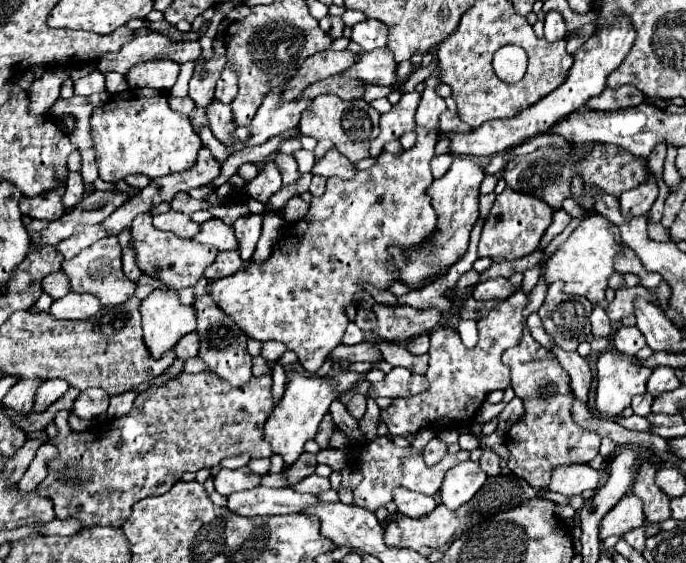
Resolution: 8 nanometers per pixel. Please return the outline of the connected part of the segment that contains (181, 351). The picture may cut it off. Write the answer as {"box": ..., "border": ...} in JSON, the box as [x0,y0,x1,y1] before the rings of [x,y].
{"box":[175,333,199,361],"border":[[[187,333],[175,345],[175,353],[183,361],[189,359],[189,357],[195,357],[197,355],[197,349],[199,349],[199,345],[197,345],[197,333]]]}

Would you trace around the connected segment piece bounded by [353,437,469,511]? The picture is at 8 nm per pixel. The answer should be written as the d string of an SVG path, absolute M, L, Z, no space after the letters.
M375 437L373 441L365 441L359 447L353 447L355 453L355 461L357 461L357 469L363 475L363 481L353 489L353 505L365 507L369 511L377 511L379 507L385 507L389 501L393 501L393 489L397 487L405 487L405 489L415 489L421 491L425 495L435 495L441 487L441 481L445 477L445 473L461 463L469 459L469 451L459 451L455 455L447 455L443 457L437 465L427 467L423 461L423 453L417 451L415 447L397 447L391 439L387 437Z

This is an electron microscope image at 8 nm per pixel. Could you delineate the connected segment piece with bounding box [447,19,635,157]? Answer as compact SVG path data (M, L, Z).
M629 19L599 27L599 31L593 33L585 41L585 45L573 55L575 63L573 63L567 79L553 93L549 93L547 97L537 101L537 105L531 105L529 109L521 111L517 117L505 119L505 121L501 121L501 119L489 121L469 133L447 133L451 137L451 153L453 155L473 155L473 157L497 155L497 153L503 153L505 149L513 149L513 147L521 145L523 141L529 141L531 137L535 137L539 133L551 131L561 119L565 119L573 111L581 109L591 97L599 95L605 89L607 75L619 67L619 63L629 53L633 41L635 41L635 29L633 29L633 25L629 25Z

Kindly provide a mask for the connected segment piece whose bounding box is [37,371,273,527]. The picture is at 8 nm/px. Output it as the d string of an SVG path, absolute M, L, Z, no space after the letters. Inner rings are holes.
M209 371L197 375L183 373L175 379L169 379L165 385L149 387L147 391L139 393L133 403L133 409L127 415L111 419L89 431L75 433L67 427L65 433L61 435L61 425L57 423L59 435L49 443L57 445L59 455L57 461L49 461L49 475L41 481L37 491L43 497L51 497L57 519L81 517L81 521L85 521L85 527L89 525L121 527L137 501L141 501L143 497L167 493L181 479L185 471L211 469L219 465L221 459L243 453L249 453L251 459L271 457L273 455L271 445L263 437L263 427L271 411L273 411L271 377L253 377L249 385L233 389L231 385L217 381L217 377L213 377L213 373Z

